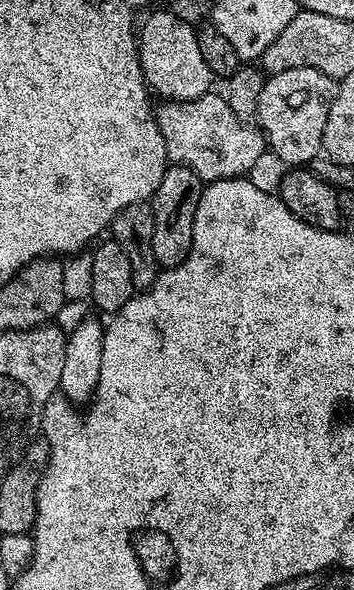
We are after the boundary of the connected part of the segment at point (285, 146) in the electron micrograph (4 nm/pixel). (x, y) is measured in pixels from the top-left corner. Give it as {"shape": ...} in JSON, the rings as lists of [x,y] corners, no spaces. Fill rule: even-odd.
{"shape":[[[309,67],[286,69],[286,73],[265,78],[262,93],[258,93],[256,119],[260,130],[264,132],[267,150],[288,163],[284,165],[296,169],[311,164],[321,154],[326,117],[330,113],[337,86],[337,80]]]}

